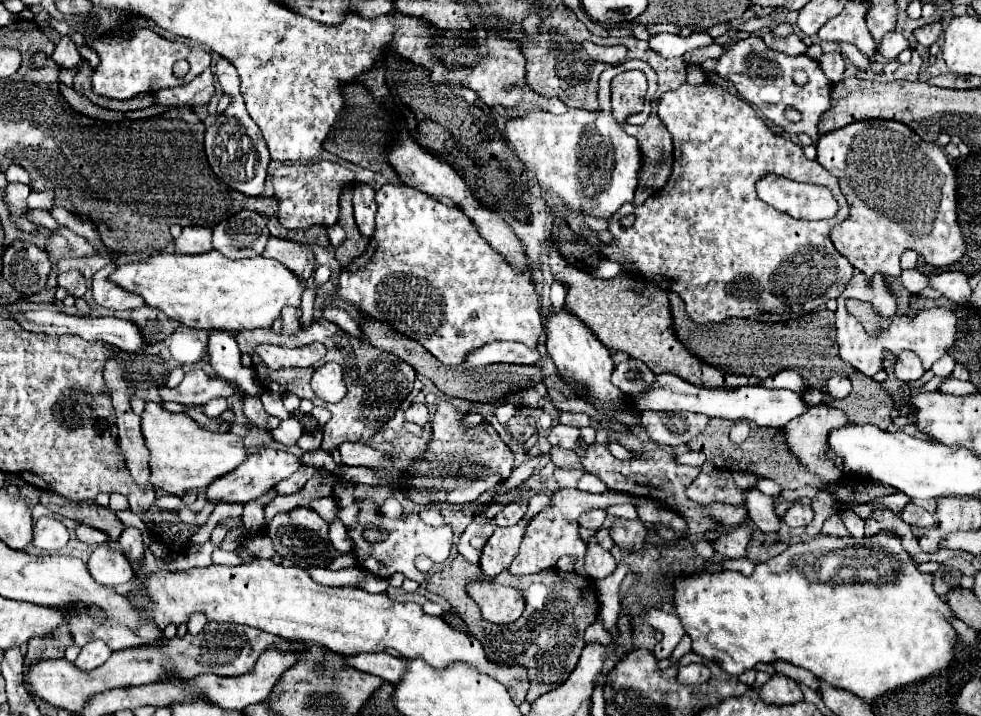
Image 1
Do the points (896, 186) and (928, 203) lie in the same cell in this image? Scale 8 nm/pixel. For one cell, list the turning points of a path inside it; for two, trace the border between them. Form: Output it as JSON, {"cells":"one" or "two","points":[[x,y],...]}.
{"cells":"one","points":[[913,188]]}

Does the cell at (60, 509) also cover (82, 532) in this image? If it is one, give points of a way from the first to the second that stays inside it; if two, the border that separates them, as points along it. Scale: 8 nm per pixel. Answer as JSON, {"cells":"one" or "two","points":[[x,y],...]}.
{"cells":"two","points":[[78,523],[85,524],[86,526],[95,528],[96,530],[106,533],[109,536],[111,544]]}

